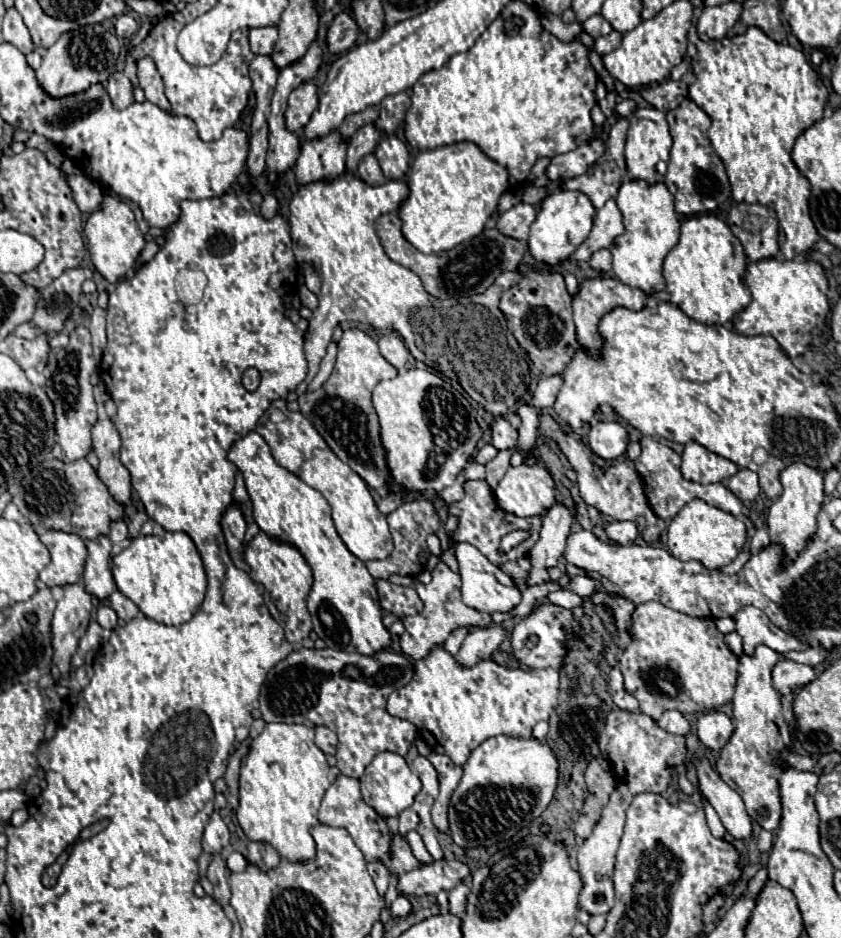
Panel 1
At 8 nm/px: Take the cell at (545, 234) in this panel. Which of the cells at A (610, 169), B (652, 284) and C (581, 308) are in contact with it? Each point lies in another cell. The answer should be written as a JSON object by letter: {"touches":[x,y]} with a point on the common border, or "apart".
{"A":{"touches":[576,190]},"B":"apart","C":"apart"}

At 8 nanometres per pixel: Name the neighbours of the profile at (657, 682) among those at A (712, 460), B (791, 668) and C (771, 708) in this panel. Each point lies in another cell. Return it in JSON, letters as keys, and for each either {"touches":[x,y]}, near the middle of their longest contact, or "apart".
{"A":"apart","B":"apart","C":{"touches":[736,678]}}

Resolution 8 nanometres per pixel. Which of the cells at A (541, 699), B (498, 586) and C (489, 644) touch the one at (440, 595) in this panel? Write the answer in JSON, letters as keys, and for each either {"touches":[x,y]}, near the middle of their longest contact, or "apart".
{"A":{"touches":[428,653]},"B":{"touches":[464,602]},"C":{"touches":[481,626]}}

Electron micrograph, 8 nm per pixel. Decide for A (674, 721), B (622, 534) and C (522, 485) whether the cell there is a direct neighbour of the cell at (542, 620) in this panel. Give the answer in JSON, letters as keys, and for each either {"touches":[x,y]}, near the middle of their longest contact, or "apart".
{"A":"apart","B":"apart","C":"apart"}

